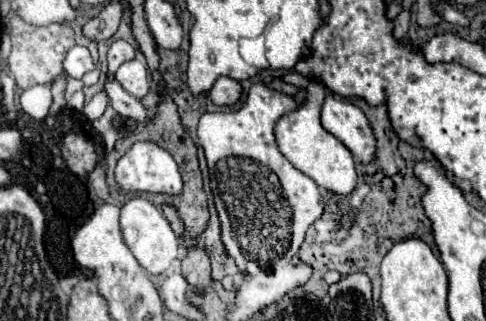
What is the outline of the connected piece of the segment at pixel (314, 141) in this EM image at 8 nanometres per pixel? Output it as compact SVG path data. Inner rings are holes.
M312 81L306 87L306 103L300 105L300 109L284 115L276 123L276 141L284 157L302 173L312 177L322 189L336 193L336 195L348 195L356 187L356 167L352 153L334 137L330 135L322 125L320 125L320 109L326 99L326 87L320 81Z

